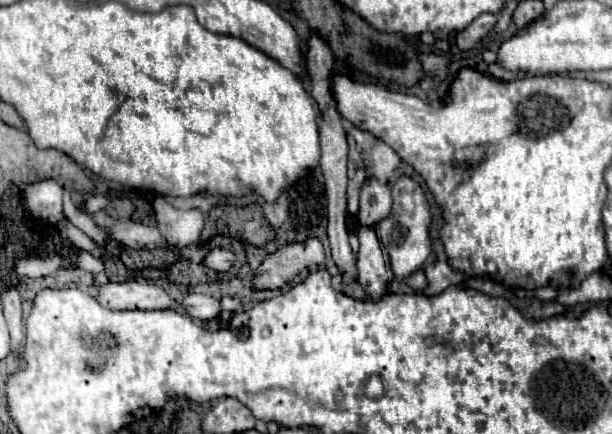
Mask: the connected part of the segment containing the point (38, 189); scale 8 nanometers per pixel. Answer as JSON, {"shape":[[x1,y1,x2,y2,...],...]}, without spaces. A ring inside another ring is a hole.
{"shape":[[44,179,30,183,22,193,22,205,34,217,42,221,62,221,62,185,54,179]]}

